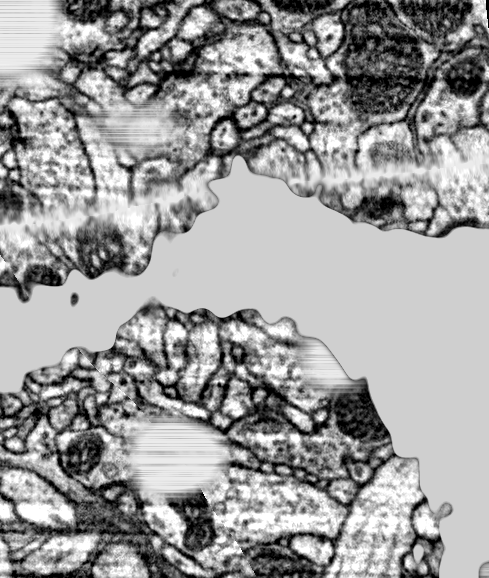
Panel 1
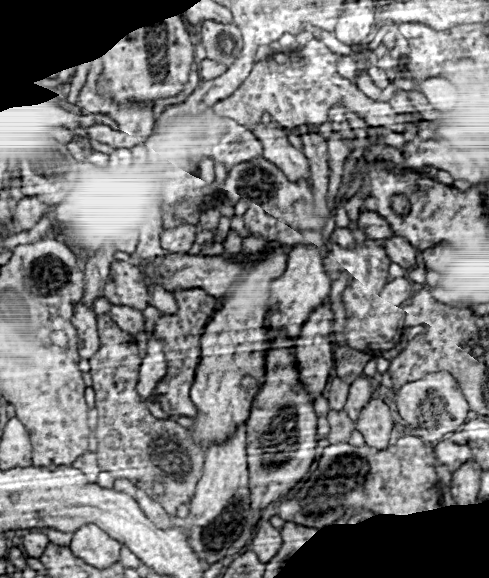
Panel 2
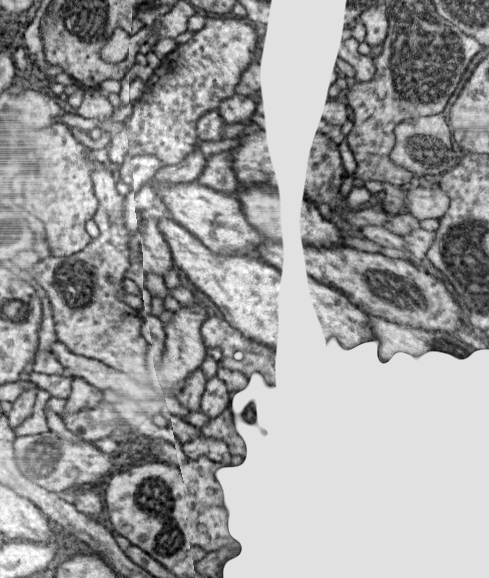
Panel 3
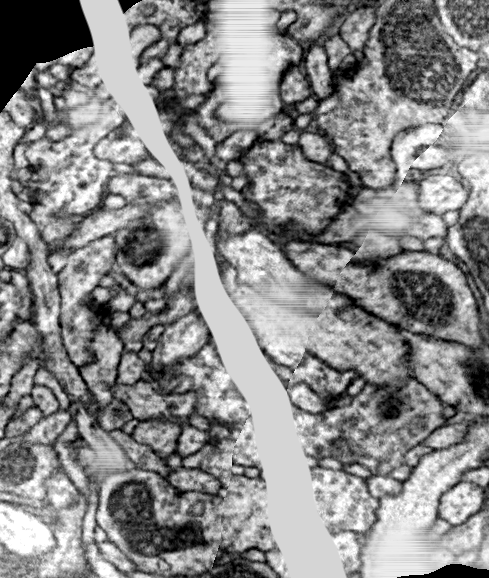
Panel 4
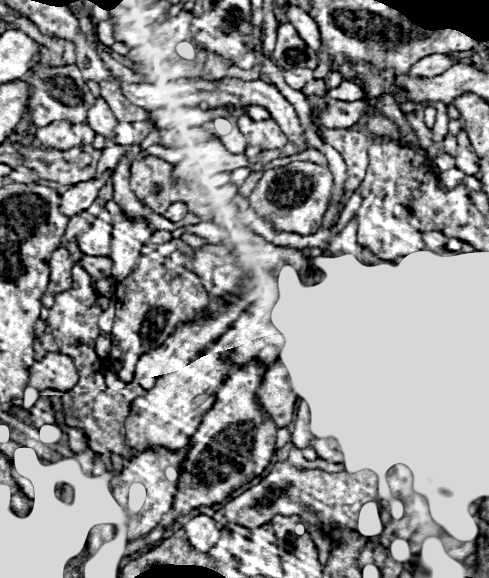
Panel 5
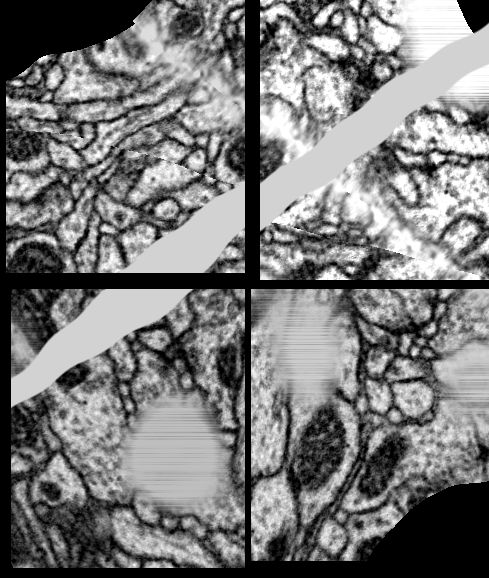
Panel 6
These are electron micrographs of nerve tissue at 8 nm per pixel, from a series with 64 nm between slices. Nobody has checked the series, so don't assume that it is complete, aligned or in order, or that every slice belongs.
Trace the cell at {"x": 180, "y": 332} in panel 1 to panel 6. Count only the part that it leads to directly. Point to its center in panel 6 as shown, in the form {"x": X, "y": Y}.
{"x": 165, "y": 210}

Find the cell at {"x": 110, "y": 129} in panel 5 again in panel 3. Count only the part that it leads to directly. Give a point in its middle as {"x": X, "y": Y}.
{"x": 84, "y": 396}

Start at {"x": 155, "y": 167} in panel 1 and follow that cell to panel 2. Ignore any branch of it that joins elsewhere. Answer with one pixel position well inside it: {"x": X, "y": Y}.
{"x": 292, "y": 164}

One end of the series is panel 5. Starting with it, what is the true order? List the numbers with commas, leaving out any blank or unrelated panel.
5, 6, 4, 2, 3, 1

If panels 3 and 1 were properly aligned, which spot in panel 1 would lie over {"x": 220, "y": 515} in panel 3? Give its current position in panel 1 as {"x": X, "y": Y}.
{"x": 244, "y": 517}

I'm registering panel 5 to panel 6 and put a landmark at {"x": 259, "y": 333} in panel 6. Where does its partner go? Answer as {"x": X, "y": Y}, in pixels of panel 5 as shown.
{"x": 196, "y": 325}

